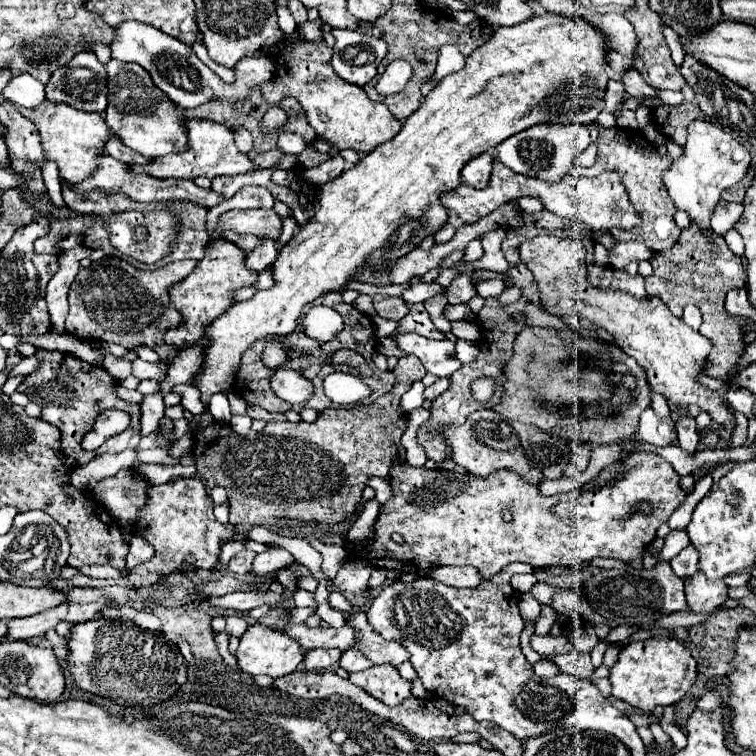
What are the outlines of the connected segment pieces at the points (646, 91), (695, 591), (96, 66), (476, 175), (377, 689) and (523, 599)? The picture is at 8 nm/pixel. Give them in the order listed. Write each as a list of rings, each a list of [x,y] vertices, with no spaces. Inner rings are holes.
[[[630,68],[624,76],[622,76],[622,84],[624,84],[624,94],[626,96],[634,96],[634,98],[648,98],[648,96],[654,96],[656,90],[650,88],[642,78],[640,74]]]
[[[702,572],[684,578],[684,594],[688,610],[694,614],[710,614],[726,602],[728,586],[724,580],[704,578]]]
[[[92,52],[76,54],[66,66],[52,72],[50,80],[46,82],[46,98],[56,102],[68,102],[70,106],[86,112],[104,112],[108,104],[108,88],[106,88],[106,74],[104,66]]]
[[[480,154],[480,158],[474,158],[468,162],[462,170],[462,180],[474,188],[486,188],[490,182],[490,170],[492,170],[494,158],[490,154]]]
[[[372,666],[364,672],[350,674],[350,680],[388,706],[396,706],[410,696],[410,682],[392,666]]]
[[[526,592],[526,594],[520,596],[518,606],[520,606],[522,618],[524,618],[526,622],[532,622],[536,616],[540,616],[540,610],[542,610],[542,604],[540,604],[530,592]]]

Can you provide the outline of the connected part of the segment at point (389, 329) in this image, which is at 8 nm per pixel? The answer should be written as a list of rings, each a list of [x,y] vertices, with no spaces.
[[[376,315],[372,318],[373,326],[374,326],[374,333],[378,339],[390,337],[392,332],[397,328],[397,322],[389,319],[381,318],[380,316]]]

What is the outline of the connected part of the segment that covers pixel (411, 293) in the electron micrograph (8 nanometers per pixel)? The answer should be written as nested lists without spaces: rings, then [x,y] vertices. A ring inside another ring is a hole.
[[[418,283],[410,286],[408,290],[402,292],[402,298],[406,304],[414,304],[414,302],[426,302],[430,296],[443,293],[446,290],[436,283]]]

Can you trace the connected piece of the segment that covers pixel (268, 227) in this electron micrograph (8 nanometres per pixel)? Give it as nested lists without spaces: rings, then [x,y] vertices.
[[[262,208],[260,210],[228,210],[218,216],[218,228],[212,232],[212,238],[222,238],[224,230],[276,240],[282,232],[282,218],[274,210],[262,210]]]

